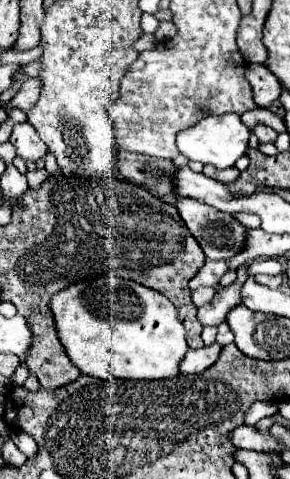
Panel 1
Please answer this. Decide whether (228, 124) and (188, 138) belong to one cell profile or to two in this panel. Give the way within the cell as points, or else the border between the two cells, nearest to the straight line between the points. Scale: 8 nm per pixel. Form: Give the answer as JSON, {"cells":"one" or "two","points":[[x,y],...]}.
{"cells":"one","points":[[208,144]]}

